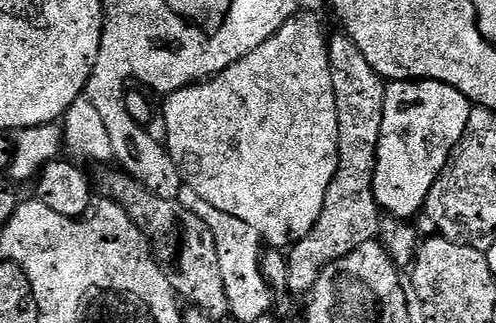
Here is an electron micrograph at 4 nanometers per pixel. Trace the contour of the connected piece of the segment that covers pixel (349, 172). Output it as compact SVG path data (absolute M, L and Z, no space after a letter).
M344 33L330 34L328 41L331 85L335 85L335 109L339 117L339 165L335 169L335 177L331 177L331 185L327 185L327 197L323 201L323 213L319 213L319 221L315 221L311 233L307 233L303 241L294 243L287 251L287 281L293 295L297 297L308 296L327 265L339 261L339 257L347 257L347 253L359 249L359 245L374 242L380 236L380 221L383 216L381 208L377 206L373 182L379 137L383 129L383 101L387 83L379 73L375 73L375 69L371 69L367 57L363 57L363 49L355 45L352 37Z

